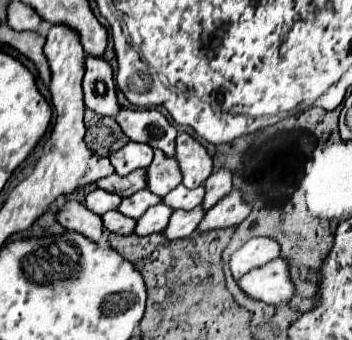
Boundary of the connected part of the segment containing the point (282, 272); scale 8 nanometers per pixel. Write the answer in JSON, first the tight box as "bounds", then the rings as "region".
{"bounds":[238,260,294,304],"region":[[[272,260],[266,268],[252,270],[238,280],[244,294],[268,304],[286,304],[294,296],[294,280],[290,280],[290,262]]]}

